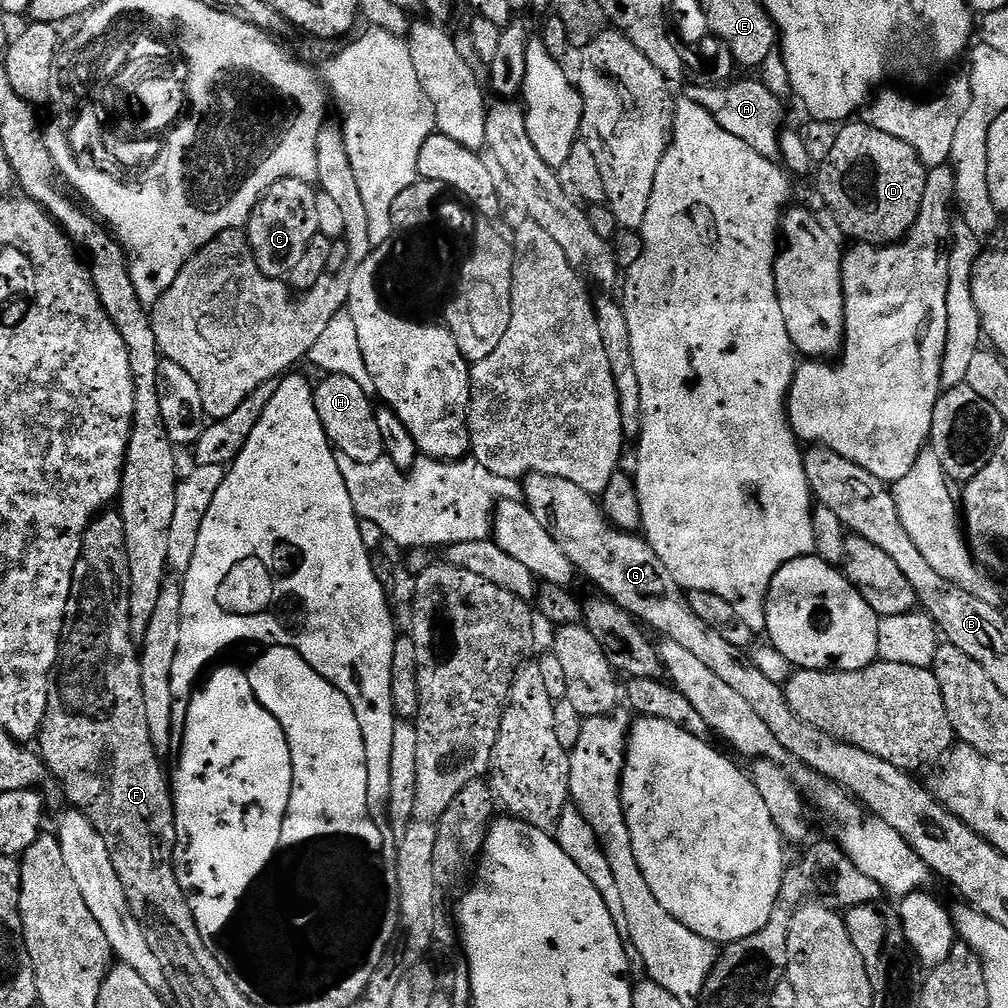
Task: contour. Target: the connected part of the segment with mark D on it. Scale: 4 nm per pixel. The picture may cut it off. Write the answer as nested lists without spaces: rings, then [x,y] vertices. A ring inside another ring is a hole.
[[[848,122],[841,127],[838,143],[830,153],[830,158],[826,158],[826,162],[819,165],[815,173],[816,188],[825,206],[832,211],[837,226],[849,236],[849,241],[883,246],[905,239],[916,225],[920,203],[926,194],[929,171],[914,146],[908,146],[891,134],[882,134],[882,130],[874,130],[863,122]]]

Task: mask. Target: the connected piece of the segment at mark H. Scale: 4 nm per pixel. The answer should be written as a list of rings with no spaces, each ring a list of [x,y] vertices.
[[[325,375],[323,379],[324,381],[320,385],[317,383],[314,388],[316,409],[333,449],[346,454],[346,458],[354,458],[354,462],[359,464],[385,459],[381,431],[378,430],[375,417],[377,409],[372,406],[373,397],[370,392],[362,390],[351,378]]]

